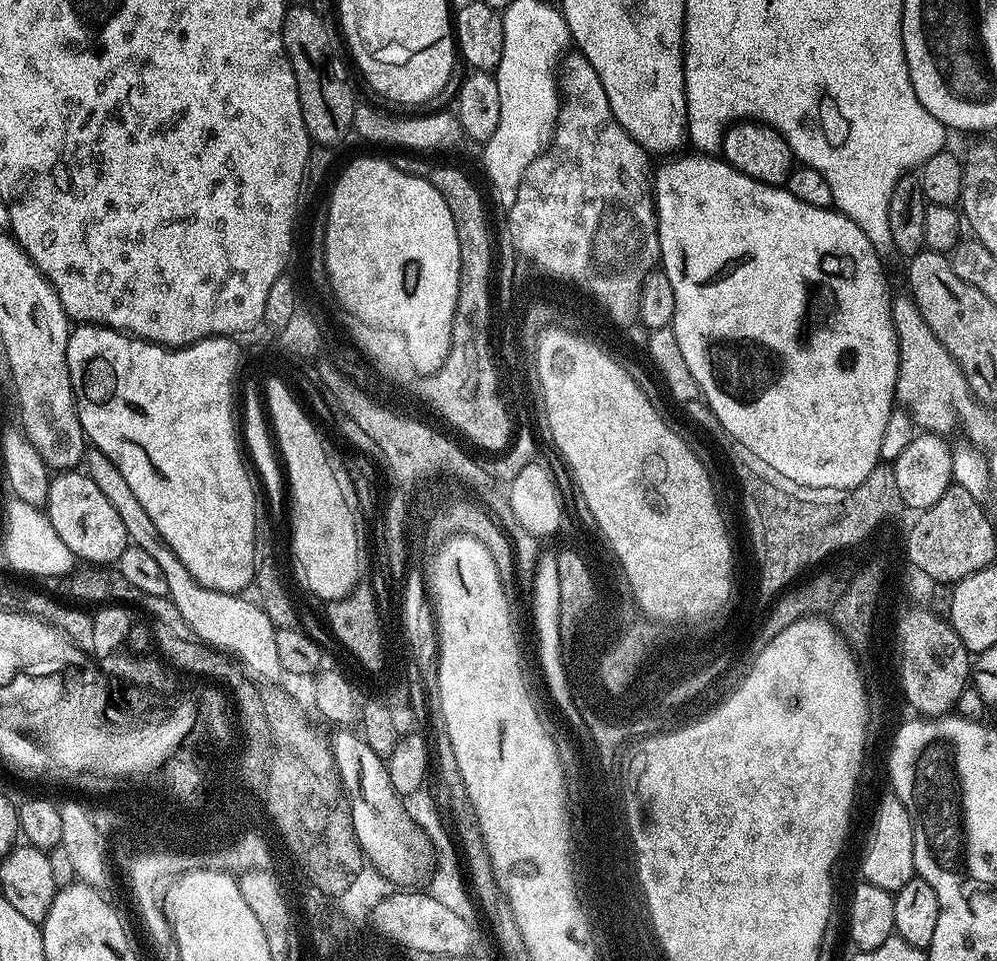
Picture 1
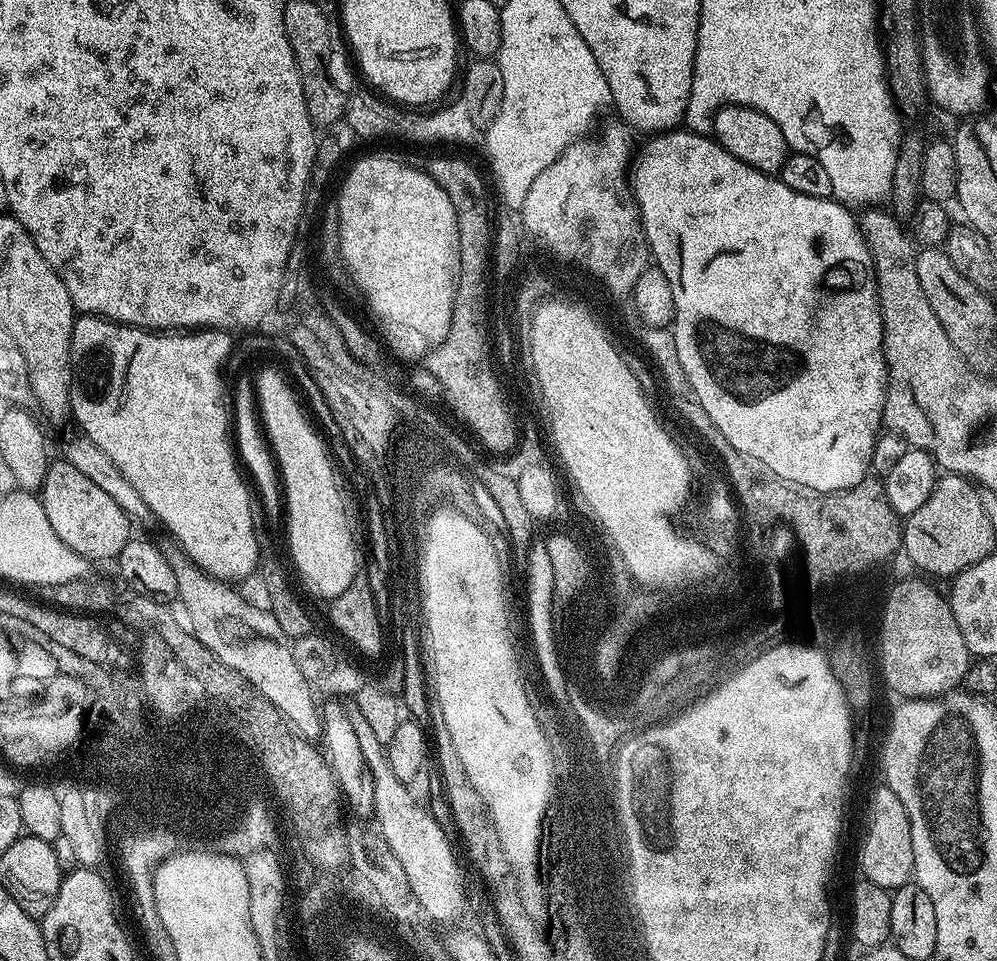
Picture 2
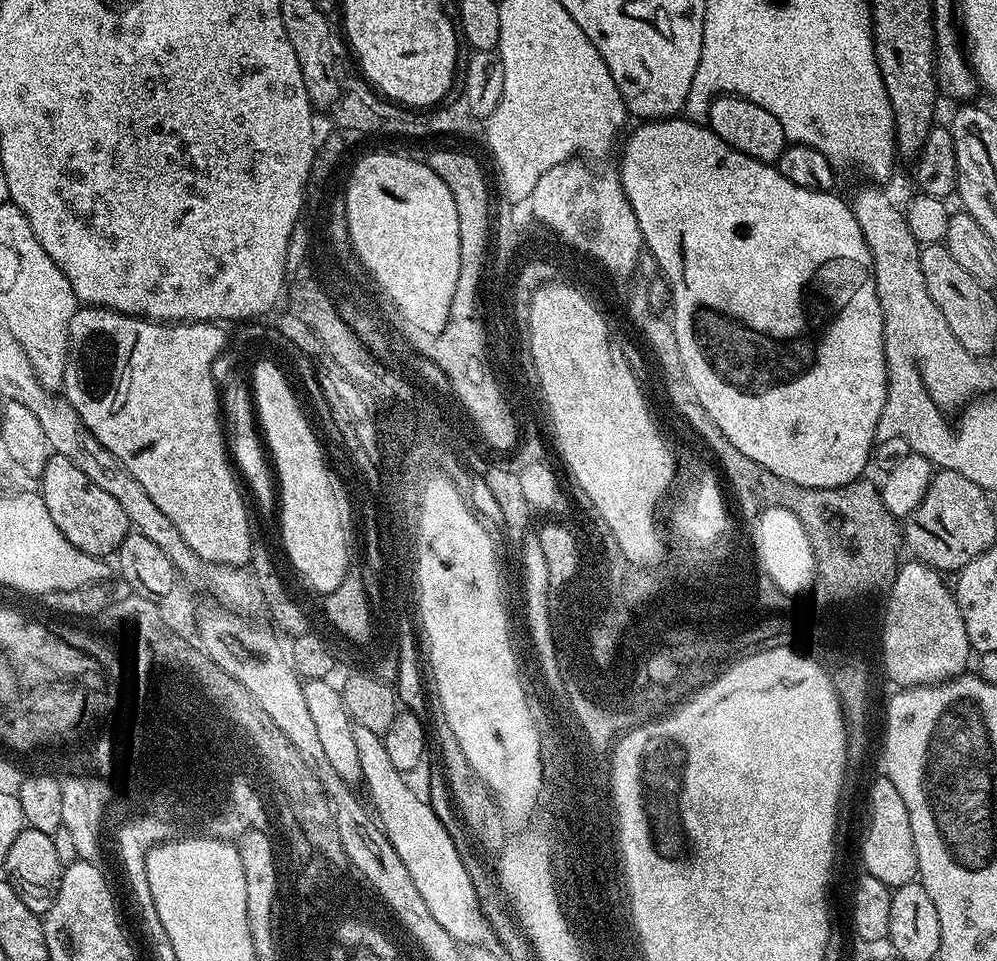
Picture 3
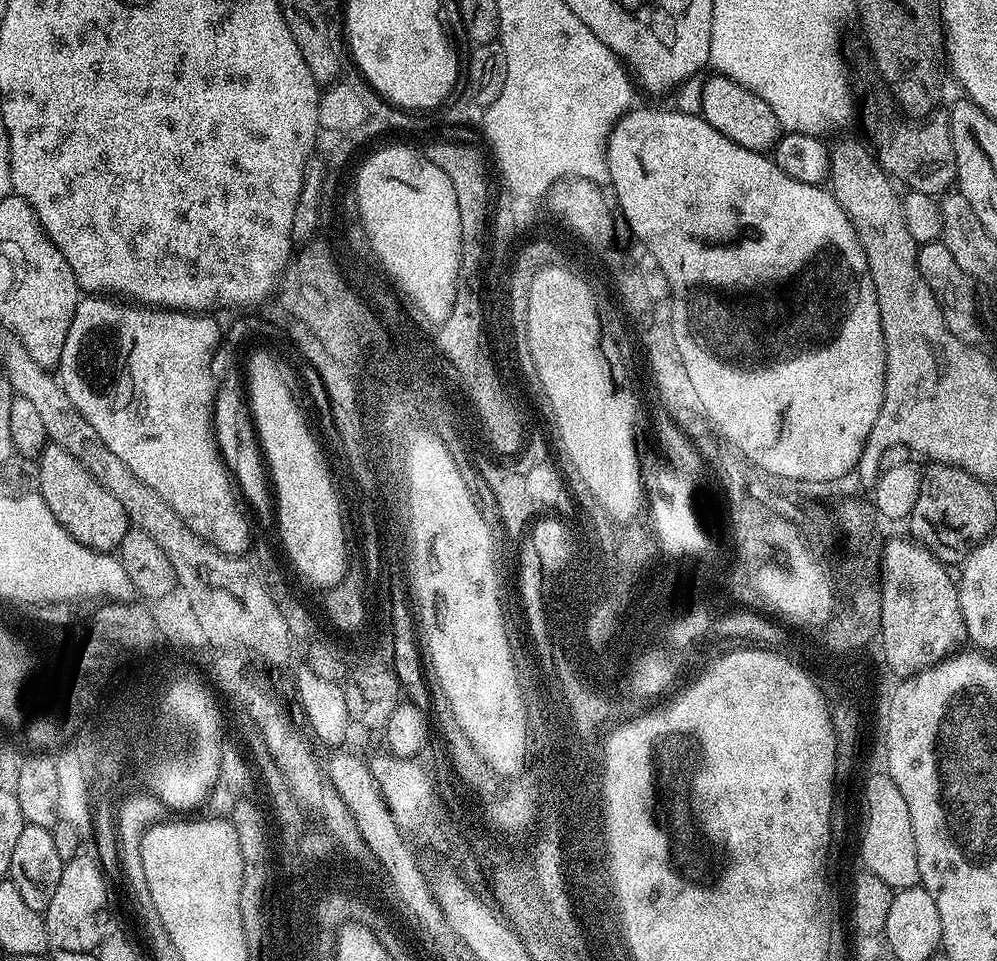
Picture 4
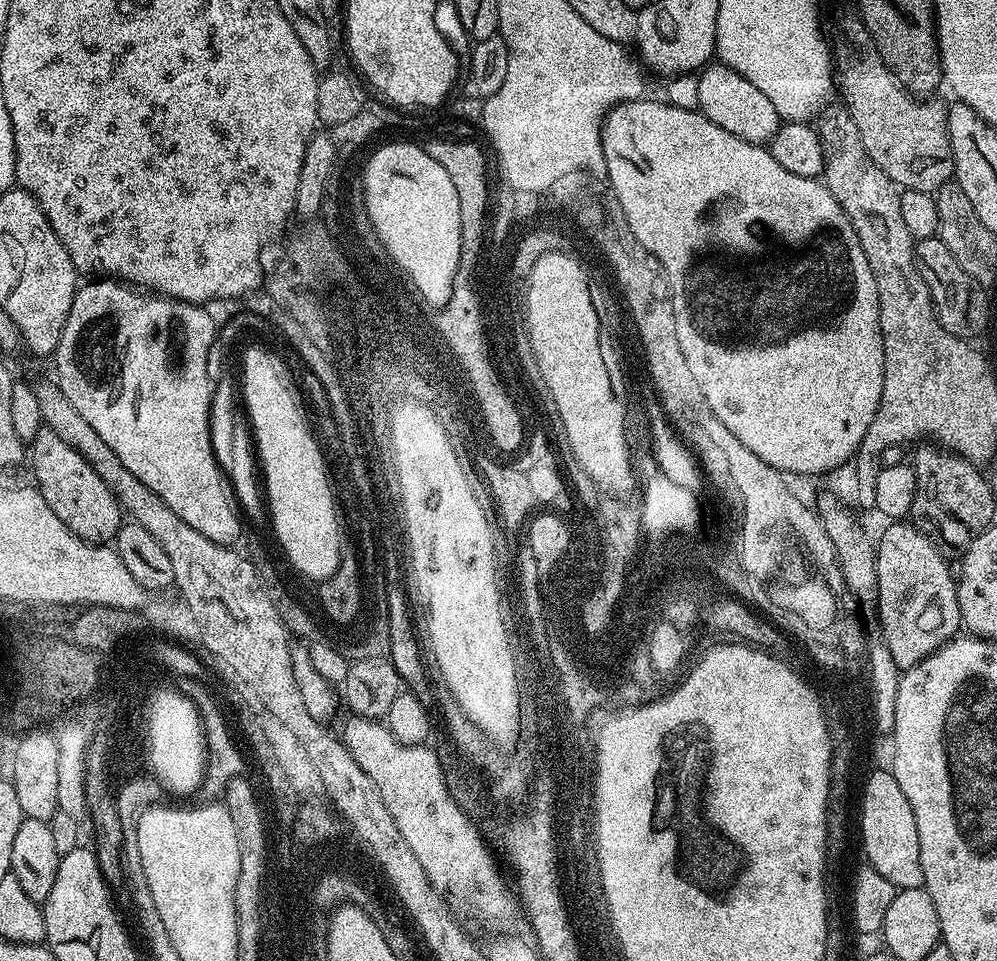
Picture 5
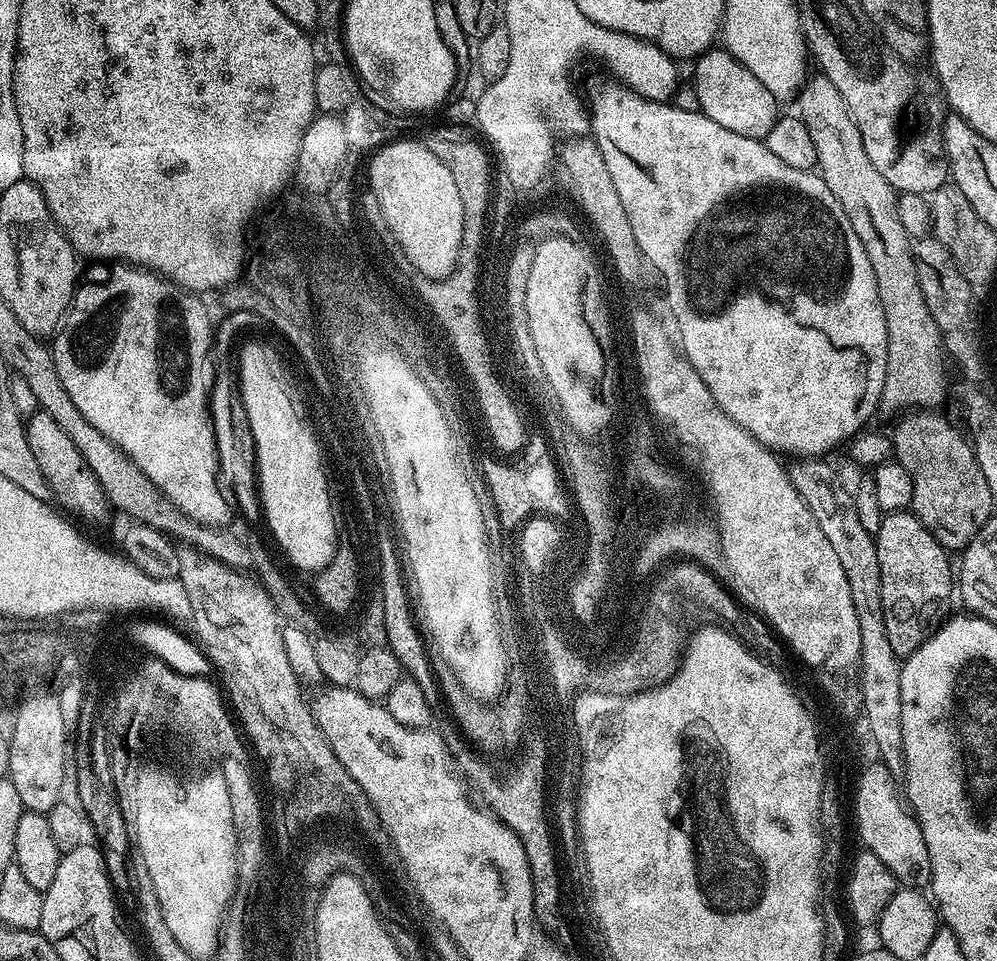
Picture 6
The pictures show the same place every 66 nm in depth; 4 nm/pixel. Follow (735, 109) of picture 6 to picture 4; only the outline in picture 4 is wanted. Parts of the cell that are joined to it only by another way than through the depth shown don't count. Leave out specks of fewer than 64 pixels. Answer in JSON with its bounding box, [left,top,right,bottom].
[699,74,782,153]

